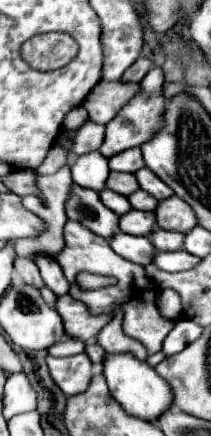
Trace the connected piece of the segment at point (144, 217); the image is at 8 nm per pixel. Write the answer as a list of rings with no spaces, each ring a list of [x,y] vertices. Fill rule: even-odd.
[[[135,211],[119,217],[119,229],[129,235],[149,235],[151,227],[155,227],[155,213],[151,211]]]

